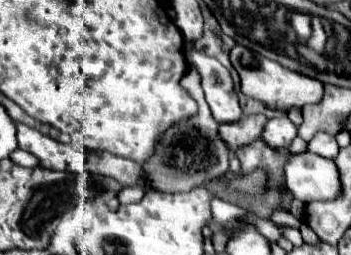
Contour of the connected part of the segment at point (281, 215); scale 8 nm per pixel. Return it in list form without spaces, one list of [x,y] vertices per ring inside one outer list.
[[[276,211],[272,216],[272,220],[278,226],[299,228],[301,225],[301,222],[287,211]]]

